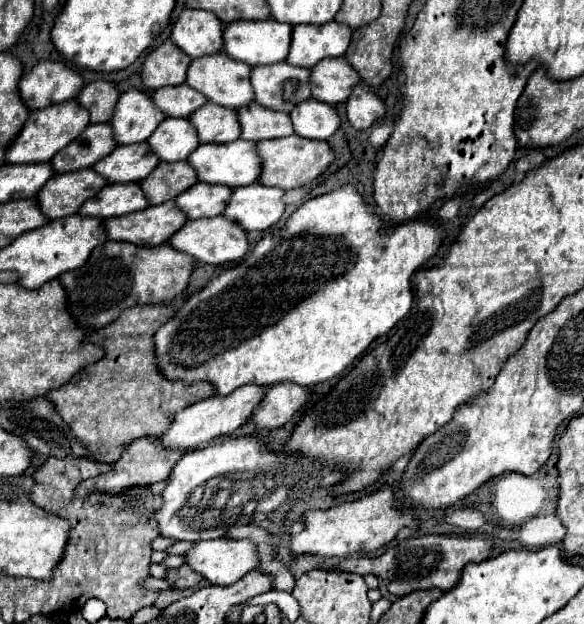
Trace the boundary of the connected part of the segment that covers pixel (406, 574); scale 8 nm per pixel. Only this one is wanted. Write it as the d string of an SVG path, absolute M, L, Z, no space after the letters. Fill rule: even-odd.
M429 534L429 536L403 540L393 548L389 548L379 558L349 558L337 568L361 576L375 574L395 596L405 596L415 590L431 590L431 588L439 588L445 592L449 590L449 586L453 586L453 582L457 582L457 574L461 574L465 564L481 562L489 556L489 552L491 552L491 542L483 538L449 538L449 536Z

